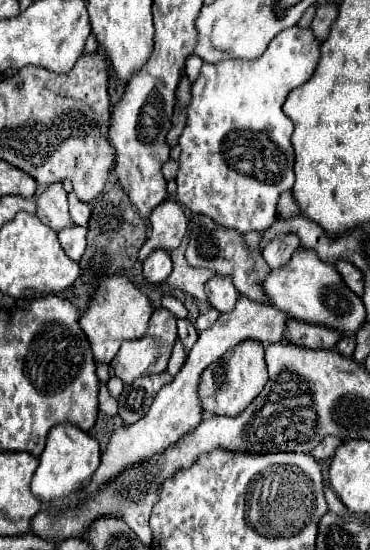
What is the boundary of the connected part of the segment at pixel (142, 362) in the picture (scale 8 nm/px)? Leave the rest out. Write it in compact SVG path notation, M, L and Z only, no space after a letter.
M156 309L152 319L150 319L150 327L148 333L142 339L136 341L124 341L118 355L112 359L112 367L116 371L116 375L128 385L130 381L142 377L142 375L154 375L154 373L162 373L166 371L170 353L172 353L172 345L176 341L176 317L166 311L166 309Z

